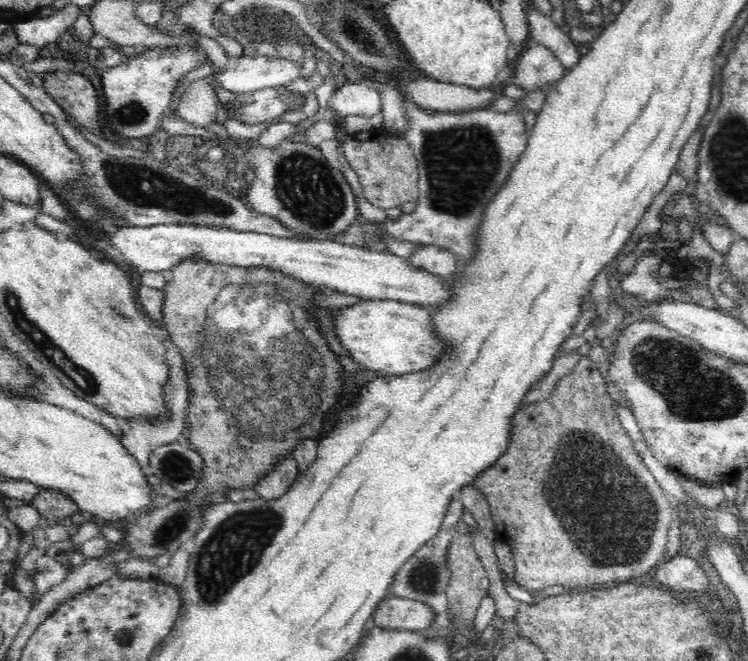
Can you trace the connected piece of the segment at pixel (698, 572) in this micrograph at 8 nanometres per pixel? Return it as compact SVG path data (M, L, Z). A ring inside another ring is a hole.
M678 553L657 567L654 583L676 593L709 593L709 578L702 565L688 555Z

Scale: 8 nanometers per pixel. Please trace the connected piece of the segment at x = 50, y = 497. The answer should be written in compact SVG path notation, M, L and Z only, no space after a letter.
M42 490L30 503L40 513L43 523L56 524L57 521L80 512L71 498L54 490Z

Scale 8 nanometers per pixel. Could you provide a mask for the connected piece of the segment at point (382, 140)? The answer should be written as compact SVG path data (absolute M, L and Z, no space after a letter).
M384 126L346 135L343 154L355 170L366 200L378 208L394 208L406 201L416 201L419 195L417 160L405 137L392 134Z

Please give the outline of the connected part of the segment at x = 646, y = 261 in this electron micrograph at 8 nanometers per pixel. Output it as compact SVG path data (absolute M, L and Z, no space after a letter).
M642 256L634 265L632 273L620 282L620 290L637 296L640 300L669 300L672 290L662 287L654 277L664 260L657 256Z

